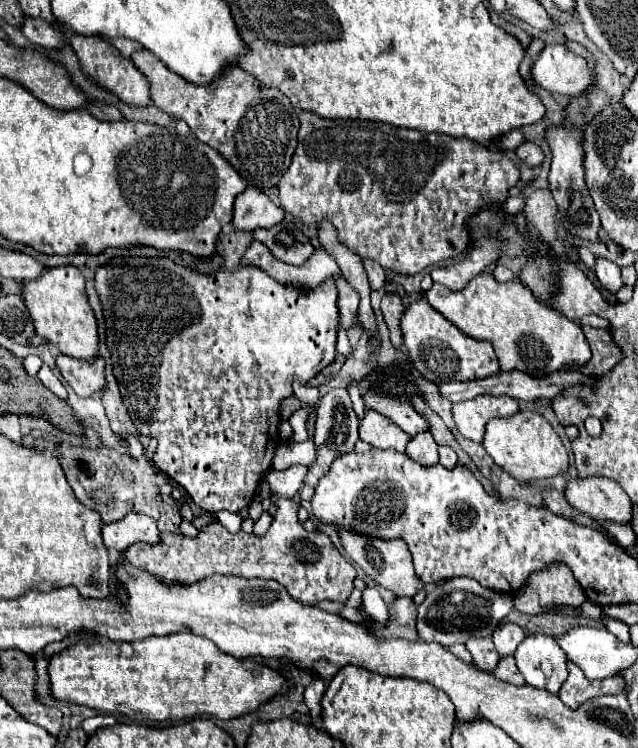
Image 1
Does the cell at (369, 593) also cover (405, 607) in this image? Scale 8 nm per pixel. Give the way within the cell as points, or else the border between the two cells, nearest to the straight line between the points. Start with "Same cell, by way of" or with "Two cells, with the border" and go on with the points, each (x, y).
Two cells, with the border (362, 603), (364, 603), (364, 609), (383, 624), (386, 624), (388, 620), (388, 606)

